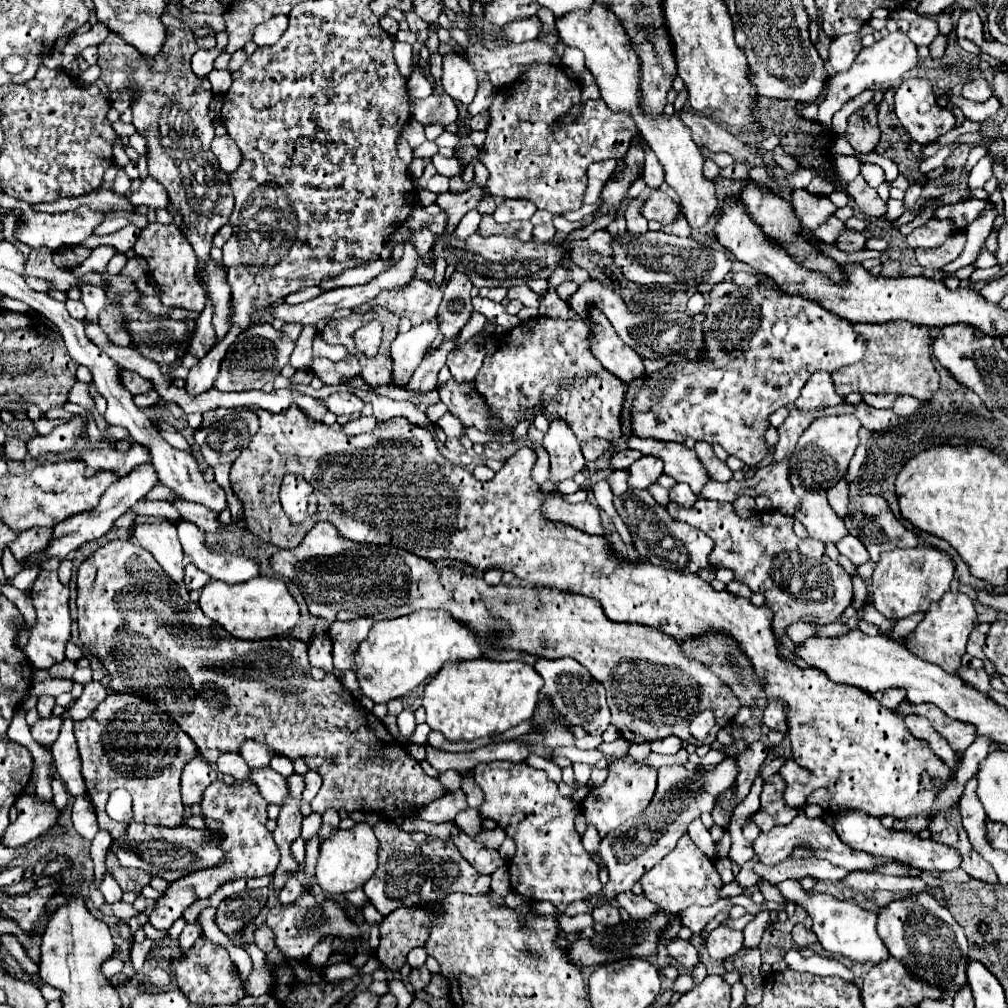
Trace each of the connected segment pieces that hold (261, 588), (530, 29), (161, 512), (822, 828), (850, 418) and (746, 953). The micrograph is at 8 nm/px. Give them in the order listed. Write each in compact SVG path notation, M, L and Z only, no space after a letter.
M254 577L250 581L228 585L210 581L198 601L200 609L218 625L222 625L236 639L272 639L288 633L300 619L296 599L290 595L286 583L274 577Z
M534 15L534 19L516 19L514 23L508 23L502 27L504 39L508 43L516 43L516 45L538 39L540 29L542 29L542 21L538 19L538 15Z
M146 501L146 503L136 503L128 511L134 511L138 515L154 515L154 517L164 517L170 521L170 525L176 525L180 521L180 511L168 503L168 501Z
M798 815L792 823L782 825L782 827L774 827L770 833L762 833L756 841L754 841L754 851L760 859L760 863L764 865L776 865L780 861L784 861L790 851L796 845L808 845L810 849L814 849L818 859L828 859L834 865L844 867L846 871L878 871L886 861L878 859L876 855L866 855L866 851L854 851L852 847L846 847L836 833L832 833L832 829L822 821L822 819L808 819L806 815Z
M838 415L820 417L802 433L796 449L790 455L790 483L798 497L802 497L806 491L830 489L844 477L848 463L860 443L858 429L860 421L854 415Z
M742 947L736 955L728 957L734 967L742 973L742 983L746 985L746 1001L744 1005L758 1005L762 1001L762 981L760 975L760 949L758 947Z

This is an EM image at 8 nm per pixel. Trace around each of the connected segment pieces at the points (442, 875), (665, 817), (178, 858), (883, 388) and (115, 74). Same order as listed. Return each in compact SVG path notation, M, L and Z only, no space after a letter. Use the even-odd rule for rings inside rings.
M378 823L374 833L380 843L378 869L364 883L364 893L378 909L380 915L388 915L398 907L420 907L426 901L442 901L454 891L480 895L490 889L490 877L476 871L456 849L452 841L430 837L422 845L398 845L394 839L394 823Z
M724 759L714 771L706 773L688 771L682 765L658 767L656 773L658 773L658 789L650 807L646 807L640 815L626 821L622 827L614 829L614 833L602 839L600 857L610 869L610 879L600 893L586 897L584 899L586 903L600 907L608 899L614 901L620 893L630 891L646 871L650 871L662 857L666 857L676 847L676 841L686 833L686 827L692 819L712 811L716 795L726 791L736 781L738 767L732 759Z
M130 823L122 839L116 839L112 843L114 855L122 863L122 867L136 867L144 869L148 873L160 875L166 881L174 881L190 871L198 871L204 867L216 865L224 853L218 849L218 839L214 837L214 843L210 841L210 835L202 829L190 829L186 825L180 827L158 827L158 825L144 825L144 823Z
M890 321L884 325L856 323L854 329L864 335L868 349L862 361L850 365L848 369L834 371L832 381L840 395L848 393L874 393L874 395L912 395L916 399L928 401L940 385L940 375L930 357L932 337L928 327L918 327L908 321Z
M162 15L162 23L168 31L166 43L154 59L138 55L136 47L130 47L124 39L110 33L102 45L98 45L98 65L102 69L100 79L106 83L110 93L130 95L134 113L132 123L148 141L148 171L164 185L168 207L180 213L180 231L196 251L196 273L200 273L204 271L204 263L210 259L214 233L228 223L234 209L234 195L230 191L230 177L218 167L218 159L210 151L214 139L214 127L208 117L212 89L206 77L196 77L190 69L190 55L186 51L188 25L172 15Z

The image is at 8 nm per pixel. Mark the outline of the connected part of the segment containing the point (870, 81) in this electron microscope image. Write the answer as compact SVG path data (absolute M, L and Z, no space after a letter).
M890 33L890 35L886 35L882 41L876 41L872 47L862 49L848 71L836 73L834 77L828 79L826 95L824 95L824 99L820 101L818 121L820 121L822 125L830 125L832 115L834 115L836 111L840 111L846 101L850 101L852 97L856 97L858 93L862 93L864 89L896 83L898 79L902 79L902 75L904 75L908 69L912 69L912 67L916 65L916 61L918 61L918 55L916 55L914 43L908 39L908 35L902 35L902 33Z

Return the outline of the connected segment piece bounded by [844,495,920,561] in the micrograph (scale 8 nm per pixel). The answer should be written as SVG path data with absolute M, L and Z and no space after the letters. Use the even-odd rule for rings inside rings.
M866 495L866 497L854 499L848 505L848 515L844 517L844 523L846 523L846 529L850 531L850 535L858 537L864 543L872 561L878 561L882 551L890 551L890 549L898 549L898 547L916 547L920 541L916 531L910 531L908 527L904 527L894 517L888 503L878 495Z

